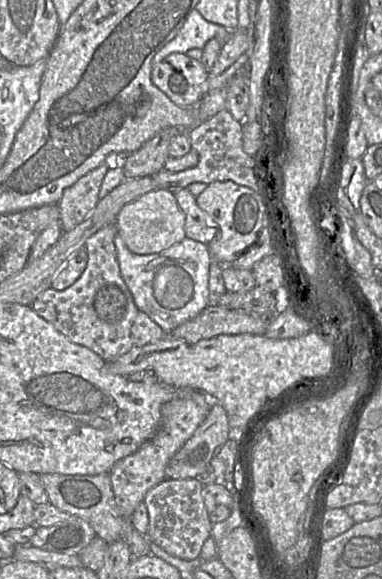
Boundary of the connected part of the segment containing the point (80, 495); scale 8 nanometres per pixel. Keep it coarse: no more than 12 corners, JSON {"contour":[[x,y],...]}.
{"contour":[[110,472],[39,474],[49,502],[132,559],[150,542],[116,504]]}

